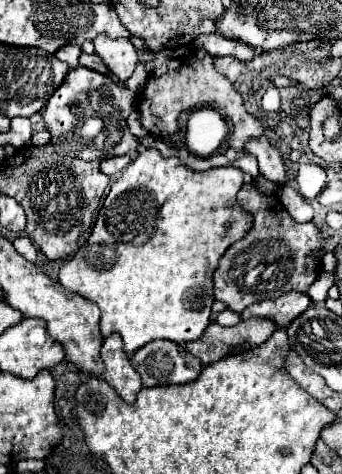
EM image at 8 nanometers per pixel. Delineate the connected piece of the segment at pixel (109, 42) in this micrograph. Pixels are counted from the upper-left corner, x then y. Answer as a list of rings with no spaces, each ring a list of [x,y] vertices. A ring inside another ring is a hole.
[[[98,35],[94,39],[96,55],[104,61],[108,71],[118,79],[126,81],[136,67],[136,49],[128,39],[110,39],[106,35]]]

